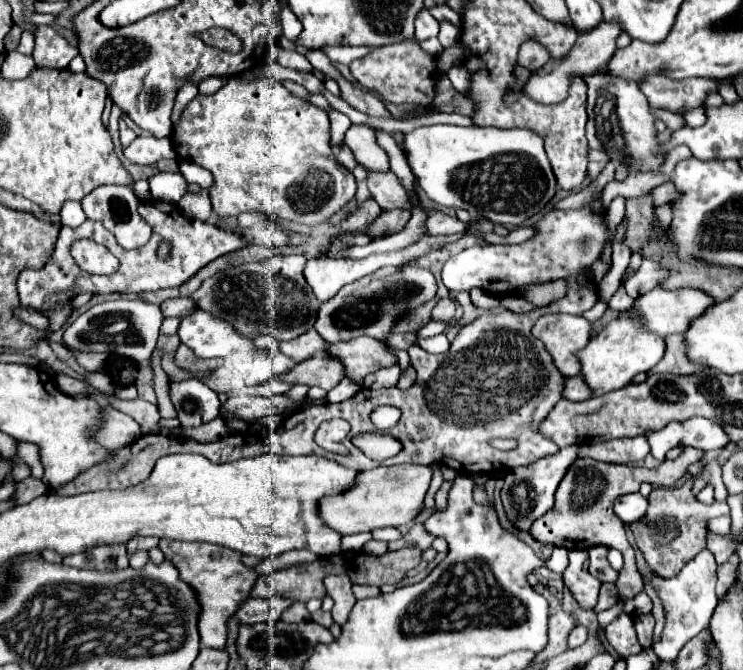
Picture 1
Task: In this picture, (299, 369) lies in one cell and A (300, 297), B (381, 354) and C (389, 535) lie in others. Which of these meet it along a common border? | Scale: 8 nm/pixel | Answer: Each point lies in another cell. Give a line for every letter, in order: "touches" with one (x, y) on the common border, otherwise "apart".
A: apart
B: touches (337, 360)
C: apart

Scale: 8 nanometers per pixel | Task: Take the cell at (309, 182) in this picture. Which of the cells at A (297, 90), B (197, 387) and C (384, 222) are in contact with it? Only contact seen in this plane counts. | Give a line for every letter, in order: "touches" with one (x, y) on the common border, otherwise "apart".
A: touches (293, 95)
B: apart
C: apart

